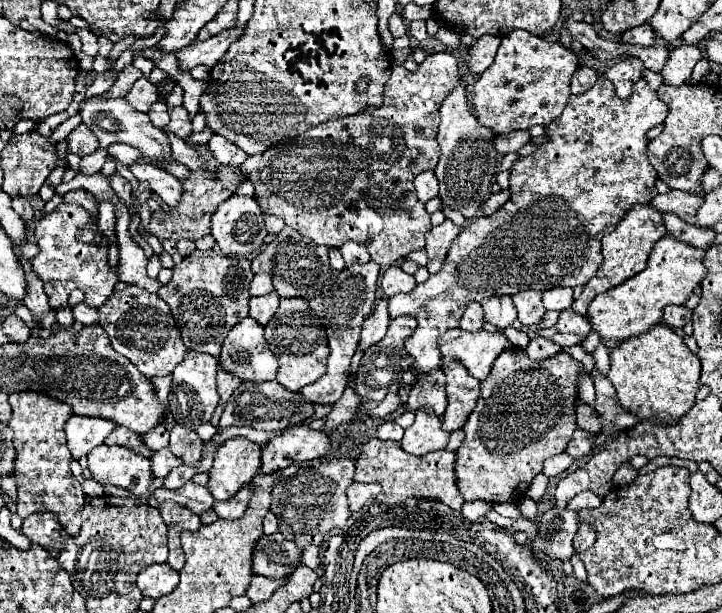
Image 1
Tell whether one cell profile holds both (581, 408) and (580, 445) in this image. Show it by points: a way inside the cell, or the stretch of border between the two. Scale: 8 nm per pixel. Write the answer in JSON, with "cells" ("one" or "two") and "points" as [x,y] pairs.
{"cells":"two","points":[[577,428],[587,430],[587,432],[590,432],[590,435],[595,436]]}

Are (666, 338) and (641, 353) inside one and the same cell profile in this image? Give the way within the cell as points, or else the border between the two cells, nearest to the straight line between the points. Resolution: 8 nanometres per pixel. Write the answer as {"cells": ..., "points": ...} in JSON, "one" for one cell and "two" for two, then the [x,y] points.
{"cells":"one","points":[[653,349]]}

